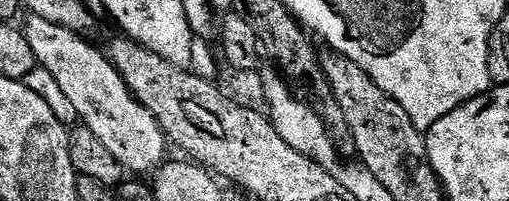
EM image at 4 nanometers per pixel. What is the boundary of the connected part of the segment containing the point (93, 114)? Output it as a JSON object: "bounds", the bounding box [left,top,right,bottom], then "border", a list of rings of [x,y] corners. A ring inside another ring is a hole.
{"bounds":[25,16,169,176],"border":[[[34,16],[28,17],[27,26],[25,25],[25,33],[29,40],[29,45],[33,48],[33,56],[36,63],[45,68],[45,72],[50,72],[53,80],[57,80],[59,87],[65,91],[65,97],[73,104],[73,108],[77,108],[79,113],[79,122],[88,126],[93,132],[93,136],[97,136],[97,140],[101,140],[101,144],[105,144],[105,148],[109,148],[109,152],[113,152],[113,156],[117,156],[117,160],[123,165],[124,171],[133,173],[135,176],[143,176],[139,174],[150,175],[159,169],[168,157],[167,146],[169,147],[169,139],[159,126],[159,121],[136,100],[135,95],[125,84],[125,80],[117,72],[117,68],[112,64],[111,59],[107,57],[102,49],[98,50],[95,46],[90,46],[86,42],[82,33],[65,28],[61,24],[55,24],[44,18]]]}

